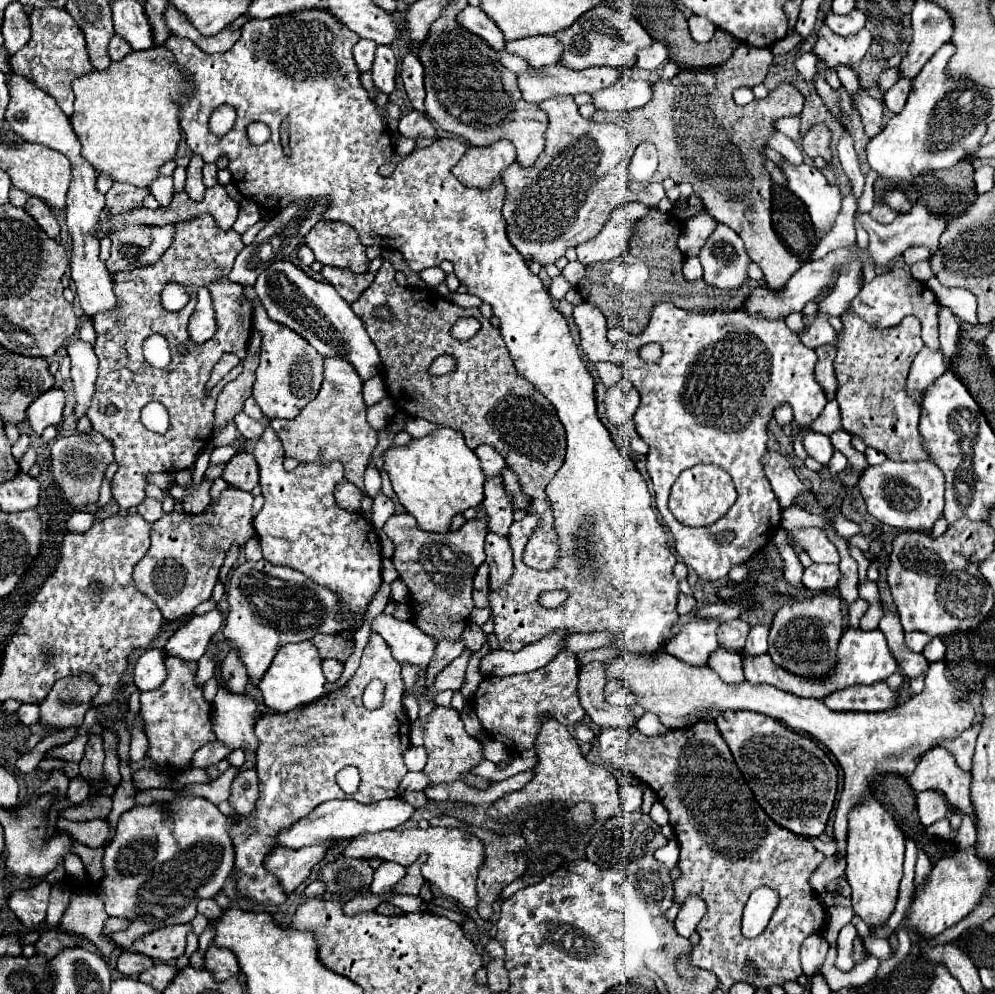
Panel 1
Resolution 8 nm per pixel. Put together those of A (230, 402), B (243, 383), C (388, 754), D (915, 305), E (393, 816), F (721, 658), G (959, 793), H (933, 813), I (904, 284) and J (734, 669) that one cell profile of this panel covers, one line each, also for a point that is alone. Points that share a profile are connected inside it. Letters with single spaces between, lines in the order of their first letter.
A B
C
D I
E
F J
G
H

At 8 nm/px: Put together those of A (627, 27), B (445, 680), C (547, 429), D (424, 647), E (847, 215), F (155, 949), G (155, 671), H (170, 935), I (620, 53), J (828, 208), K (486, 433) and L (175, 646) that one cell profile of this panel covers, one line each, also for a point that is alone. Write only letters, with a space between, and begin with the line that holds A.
A I
B
C K
D
E
F H
G
J
L

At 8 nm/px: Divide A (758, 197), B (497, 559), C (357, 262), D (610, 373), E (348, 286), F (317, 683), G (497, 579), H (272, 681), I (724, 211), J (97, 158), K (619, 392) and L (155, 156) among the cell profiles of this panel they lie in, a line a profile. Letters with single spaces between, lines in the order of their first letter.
A I
B G
C
D
E
F H
J L
K

